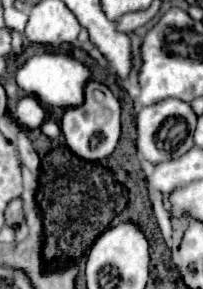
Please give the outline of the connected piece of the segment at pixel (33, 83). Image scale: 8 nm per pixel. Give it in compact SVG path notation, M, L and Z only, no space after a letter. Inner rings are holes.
M42 52L28 58L16 70L16 84L30 96L38 98L50 108L74 108L84 102L84 86L90 80L90 68L80 60L60 54L60 52Z

